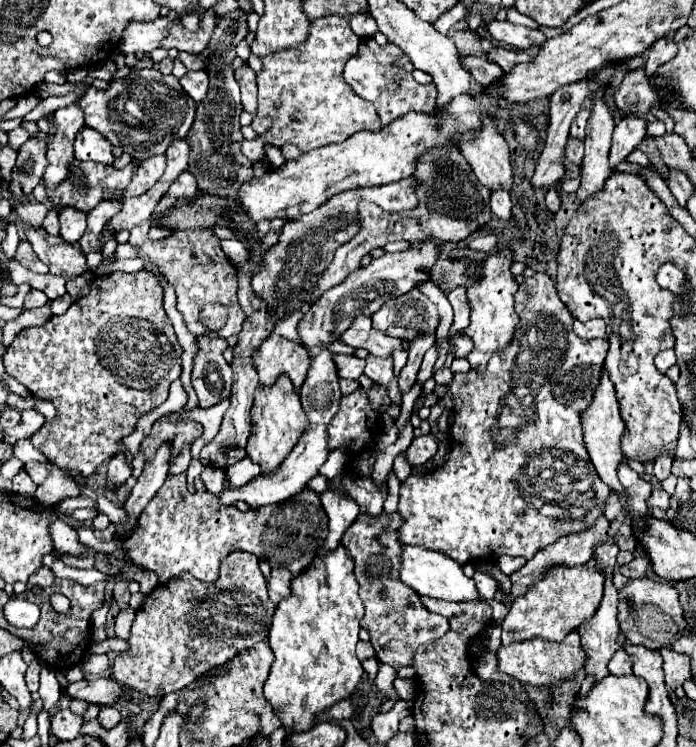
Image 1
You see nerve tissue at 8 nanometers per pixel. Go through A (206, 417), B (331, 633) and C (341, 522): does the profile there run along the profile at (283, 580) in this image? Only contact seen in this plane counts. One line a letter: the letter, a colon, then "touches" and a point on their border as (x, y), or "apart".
A: apart
B: touches (289, 592)
C: apart

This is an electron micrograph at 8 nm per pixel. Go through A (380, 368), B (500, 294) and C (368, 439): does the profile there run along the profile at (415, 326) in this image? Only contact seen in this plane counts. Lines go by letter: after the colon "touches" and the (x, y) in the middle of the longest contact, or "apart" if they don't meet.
A: apart
B: apart
C: apart

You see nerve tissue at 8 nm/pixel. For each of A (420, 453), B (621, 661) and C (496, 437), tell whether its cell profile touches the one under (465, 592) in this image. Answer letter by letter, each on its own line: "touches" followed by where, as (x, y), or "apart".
A: apart
B: apart
C: touches (434, 550)

